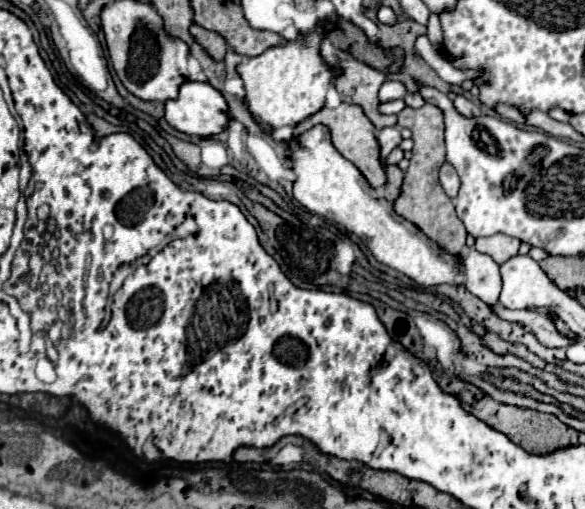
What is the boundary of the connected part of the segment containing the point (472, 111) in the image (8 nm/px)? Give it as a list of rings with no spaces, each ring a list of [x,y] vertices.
[[[457,95],[457,99],[455,99],[455,109],[457,109],[463,117],[479,117],[479,115],[481,115],[479,107],[477,107],[473,101],[469,101],[467,97],[463,97],[463,95]]]

